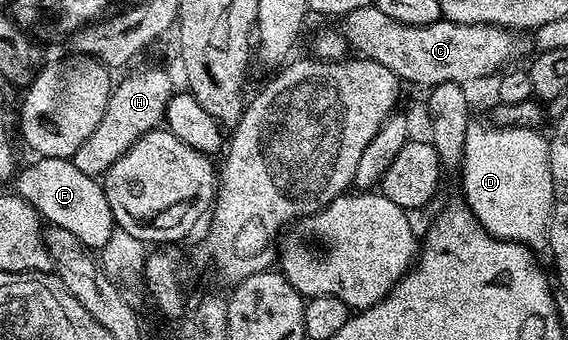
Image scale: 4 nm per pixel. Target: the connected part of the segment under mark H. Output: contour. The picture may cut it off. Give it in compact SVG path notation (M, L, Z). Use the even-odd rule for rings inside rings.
M151 65L148 69L139 69L128 77L123 77L114 82L109 96L103 102L103 114L93 127L93 135L77 147L74 155L74 163L82 174L96 179L102 178L103 174L113 167L123 155L144 133L160 128L164 124L167 104L177 92L177 86L171 82L171 77L159 65Z

